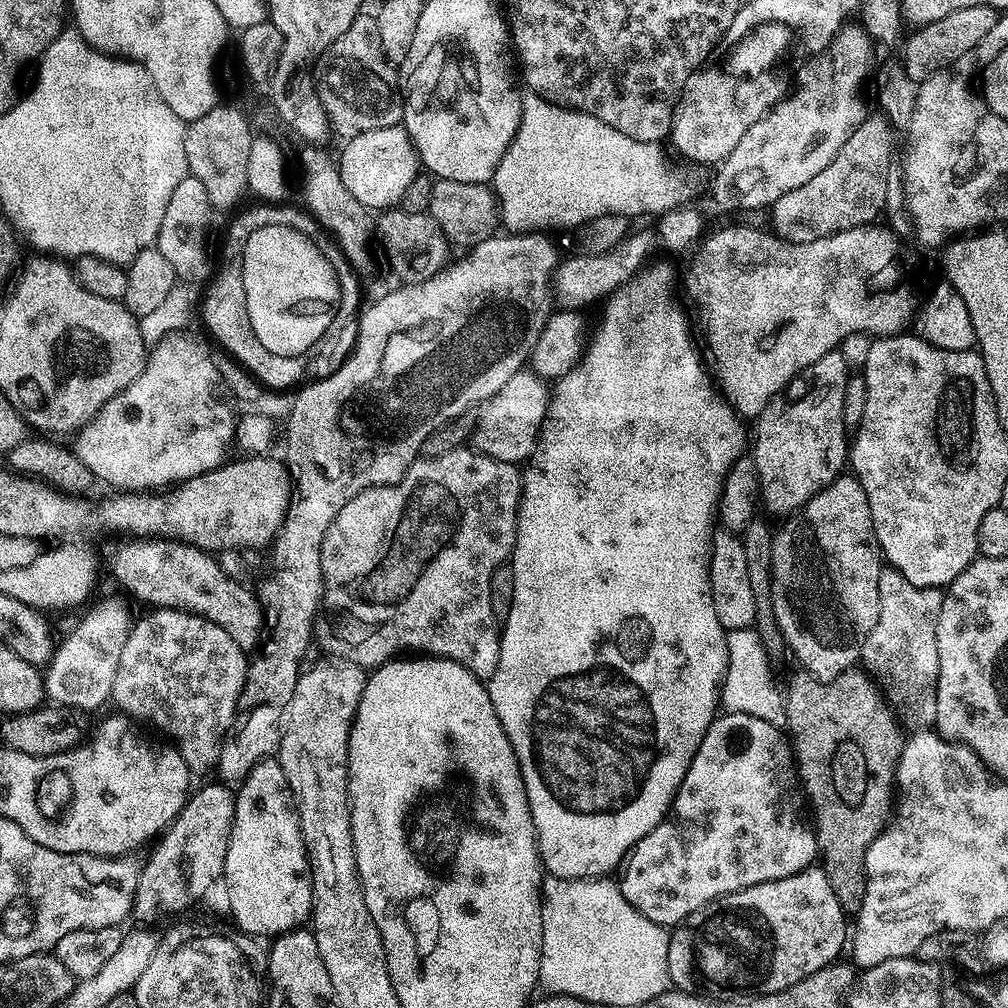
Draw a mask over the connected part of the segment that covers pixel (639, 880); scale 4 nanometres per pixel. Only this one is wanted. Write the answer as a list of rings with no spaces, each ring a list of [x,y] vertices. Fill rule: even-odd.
[[[724,712],[717,715],[706,730],[706,738],[702,738],[702,746],[698,746],[698,750],[682,778],[682,786],[676,791],[676,796],[672,800],[671,808],[668,809],[666,819],[654,830],[650,830],[650,834],[643,836],[623,865],[624,880],[621,879],[619,885],[626,902],[630,902],[630,906],[634,906],[634,910],[638,910],[643,916],[650,918],[650,922],[675,926],[682,923],[694,910],[698,910],[703,904],[708,904],[711,900],[762,882],[772,882],[778,878],[790,878],[790,874],[798,874],[804,868],[813,867],[818,856],[816,833],[813,825],[809,821],[808,824],[804,821],[804,816],[800,813],[803,808],[806,808],[806,797],[796,771],[796,762],[789,737],[781,729],[770,726],[770,722],[762,722],[762,718],[754,718],[750,714]]]

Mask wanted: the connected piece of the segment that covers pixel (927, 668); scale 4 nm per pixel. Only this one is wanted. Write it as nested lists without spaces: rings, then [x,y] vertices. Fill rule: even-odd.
[[[888,566],[878,578],[878,622],[862,642],[859,663],[873,677],[897,721],[908,730],[932,730],[938,714],[938,614],[944,592],[914,586],[902,573]]]

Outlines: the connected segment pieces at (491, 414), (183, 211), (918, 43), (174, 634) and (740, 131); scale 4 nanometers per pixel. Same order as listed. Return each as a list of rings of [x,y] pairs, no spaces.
[[[531,370],[516,372],[484,405],[476,416],[476,425],[472,428],[471,447],[484,456],[495,460],[501,460],[507,464],[519,465],[520,460],[527,461],[532,453],[537,451],[540,428],[544,424],[544,418],[548,415],[548,402],[550,388],[541,377]]]
[[[191,174],[182,178],[166,206],[166,218],[162,218],[160,233],[155,242],[162,258],[174,266],[177,281],[200,286],[213,275],[214,260],[208,257],[208,219],[212,215],[214,209],[210,198],[206,198],[202,182],[198,182],[198,178]]]
[[[983,4],[982,6],[966,6],[962,10],[954,10],[954,14],[946,14],[946,18],[938,18],[934,22],[917,27],[916,32],[904,44],[902,63],[911,80],[923,82],[936,72],[955,64],[962,54],[974,50],[994,30],[998,19],[997,9]]]
[[[157,608],[149,613],[149,616],[141,620],[139,617],[133,623],[132,631],[126,638],[114,676],[111,703],[116,703],[125,717],[133,721],[145,720],[161,728],[169,736],[165,737],[182,754],[189,769],[193,773],[204,772],[207,768],[211,769],[220,757],[220,744],[236,716],[236,703],[248,673],[249,661],[234,638],[230,638],[222,626],[204,616],[178,608]]]
[[[705,63],[698,71],[687,79],[684,92],[677,104],[676,113],[673,116],[673,125],[670,133],[671,143],[674,142],[679,152],[691,163],[699,163],[712,166],[712,163],[721,163],[736,148],[740,138],[745,134],[748,117],[756,118],[766,110],[766,104],[762,101],[738,100],[738,82],[724,80],[726,74],[720,80],[710,78],[711,67]]]

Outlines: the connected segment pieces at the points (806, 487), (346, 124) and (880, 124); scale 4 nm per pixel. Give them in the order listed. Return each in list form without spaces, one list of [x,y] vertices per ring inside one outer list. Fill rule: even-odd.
[[[838,350],[827,352],[794,377],[755,417],[750,455],[760,475],[763,511],[791,517],[845,471],[850,460],[850,432],[844,427],[842,402],[849,375],[844,355]]]
[[[361,14],[350,22],[350,30],[342,34],[314,65],[316,93],[328,115],[331,131],[343,138],[351,138],[358,134],[366,134],[366,130],[378,130],[386,126],[400,124],[404,118],[404,94],[402,80],[397,69],[386,58],[382,50],[382,38],[378,34],[378,22],[375,15]]]
[[[880,112],[870,114],[867,119],[855,127],[849,138],[839,145],[834,158],[822,172],[808,180],[800,188],[784,194],[770,208],[772,213],[772,230],[783,240],[798,242],[817,241],[818,238],[828,237],[830,234],[840,233],[842,230],[863,228],[875,223],[878,214],[885,211],[888,201],[890,181],[890,158],[892,156],[892,131],[891,121]]]

